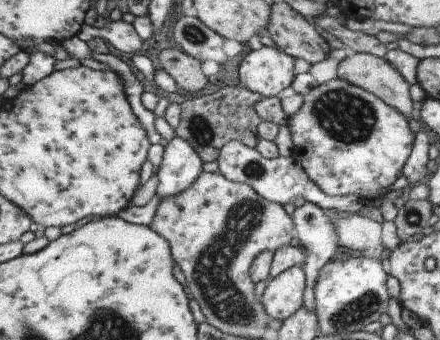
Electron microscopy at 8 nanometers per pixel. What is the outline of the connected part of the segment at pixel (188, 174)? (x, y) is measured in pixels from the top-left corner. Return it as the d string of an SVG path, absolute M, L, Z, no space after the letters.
M176 137L165 146L158 175L158 196L161 202L176 198L190 190L203 175L204 162L184 138Z

